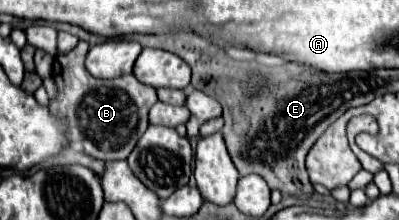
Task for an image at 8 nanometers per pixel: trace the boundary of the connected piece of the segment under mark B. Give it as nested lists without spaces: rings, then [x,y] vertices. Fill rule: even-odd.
[[[79,41],[75,49],[55,57],[53,79],[57,95],[49,101],[49,109],[51,113],[67,117],[67,137],[71,145],[81,147],[87,155],[101,161],[127,159],[147,129],[147,113],[157,101],[157,93],[153,87],[137,81],[135,75],[121,75],[117,79],[91,77],[81,63],[81,45],[89,43]]]

